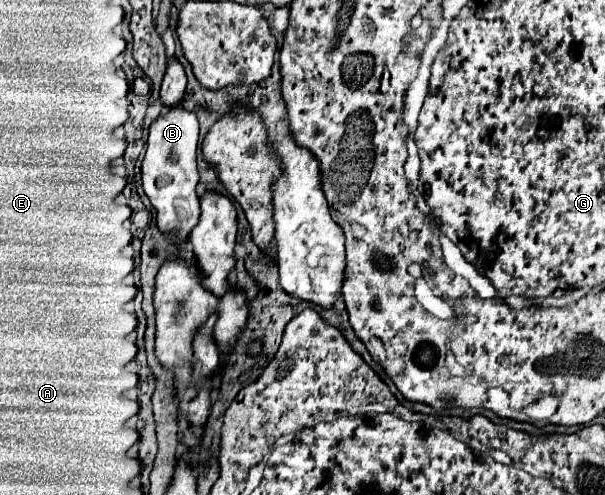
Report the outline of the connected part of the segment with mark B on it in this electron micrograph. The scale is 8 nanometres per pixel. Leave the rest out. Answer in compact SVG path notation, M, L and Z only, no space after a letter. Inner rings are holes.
M168 58L166 62L166 72L162 80L162 90L160 98L166 104L162 114L152 122L148 142L146 142L146 156L142 160L142 188L146 196L150 198L152 206L156 208L156 222L162 232L168 230L178 230L180 238L188 236L190 230L194 228L198 216L200 216L200 204L196 196L196 186L198 186L198 170L196 170L196 150L198 150L198 132L200 124L194 112L184 110L180 104L180 98L186 90L186 72L182 64L176 58ZM170 156L174 156L178 162L172 164ZM176 200L188 200L178 204Z

